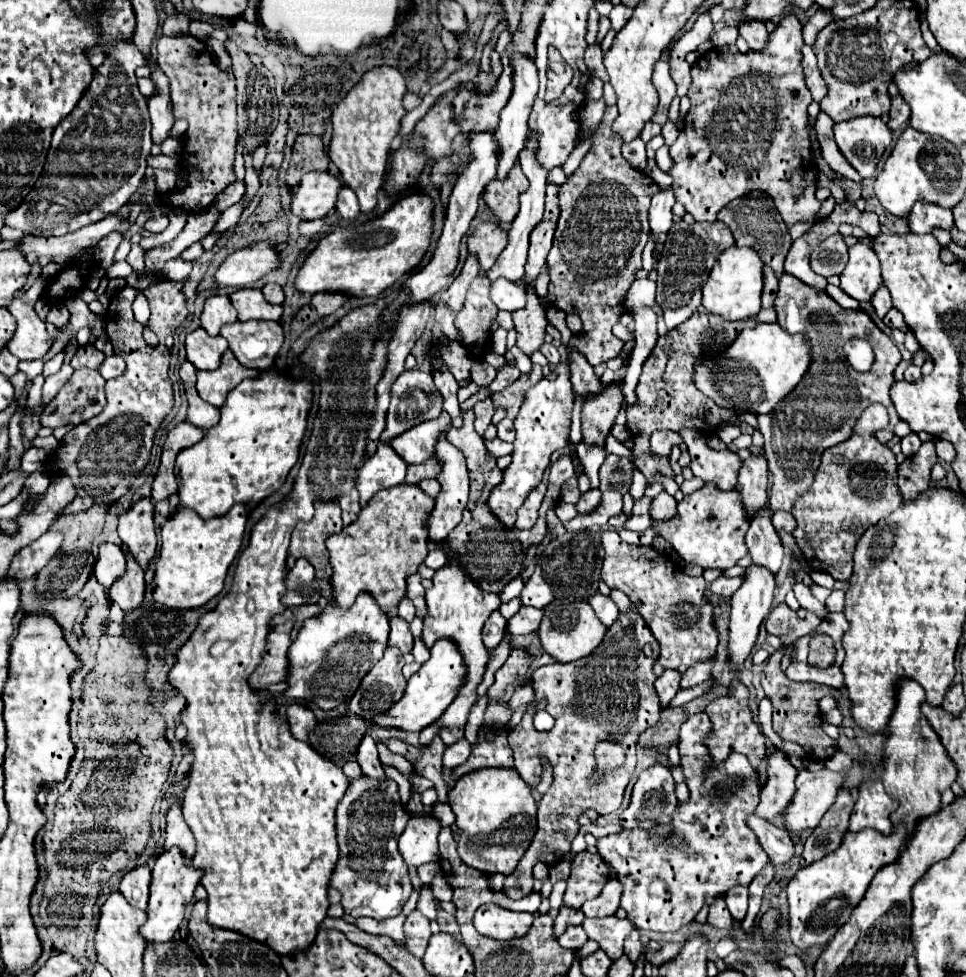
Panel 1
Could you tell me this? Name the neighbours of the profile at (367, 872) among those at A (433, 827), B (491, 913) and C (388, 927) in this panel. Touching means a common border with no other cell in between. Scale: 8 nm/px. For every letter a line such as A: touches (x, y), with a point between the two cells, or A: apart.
A: touches (398, 840)
B: apart
C: touches (379, 919)

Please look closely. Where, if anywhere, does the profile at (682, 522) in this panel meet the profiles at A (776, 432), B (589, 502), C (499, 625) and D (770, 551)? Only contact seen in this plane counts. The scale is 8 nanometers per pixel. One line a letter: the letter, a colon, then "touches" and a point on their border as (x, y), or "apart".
A: apart
B: apart
C: apart
D: touches (744, 538)

